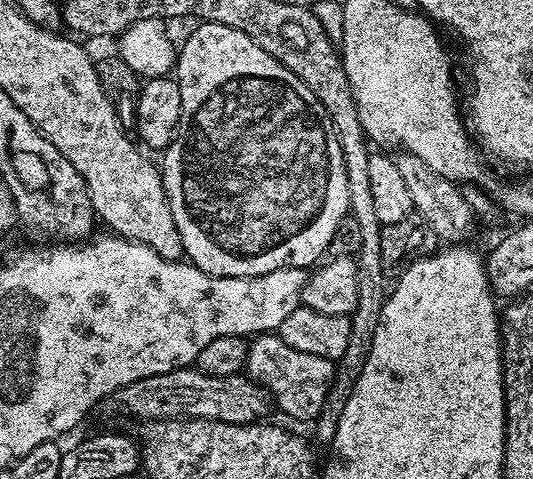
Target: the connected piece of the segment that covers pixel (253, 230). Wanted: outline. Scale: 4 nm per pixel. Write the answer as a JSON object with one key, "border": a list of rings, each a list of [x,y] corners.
{"border":[[[201,22],[193,27],[196,28],[193,29],[192,36],[184,44],[179,44],[174,68],[174,78],[182,89],[180,123],[176,127],[176,136],[171,145],[162,152],[164,192],[168,198],[170,213],[174,213],[174,225],[178,225],[178,233],[182,237],[184,255],[198,269],[218,277],[250,277],[283,267],[308,269],[319,264],[325,258],[324,250],[331,245],[336,230],[343,225],[344,219],[346,223],[350,215],[346,165],[342,161],[342,149],[338,145],[338,137],[326,109],[320,104],[318,97],[314,97],[314,93],[310,93],[310,89],[306,89],[306,85],[302,85],[302,81],[298,81],[298,77],[294,77],[290,69],[286,69],[286,65],[270,57],[270,53],[266,53],[266,49],[246,37],[246,33],[230,29],[230,25],[221,23]]]}

